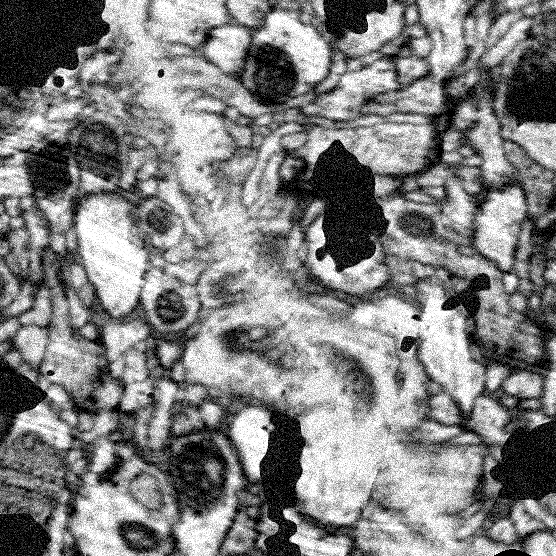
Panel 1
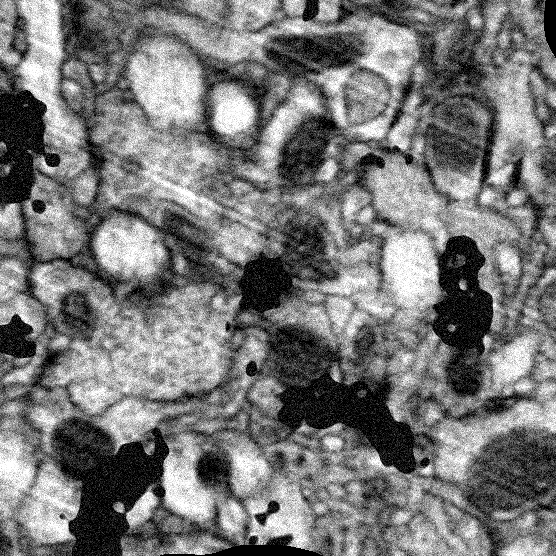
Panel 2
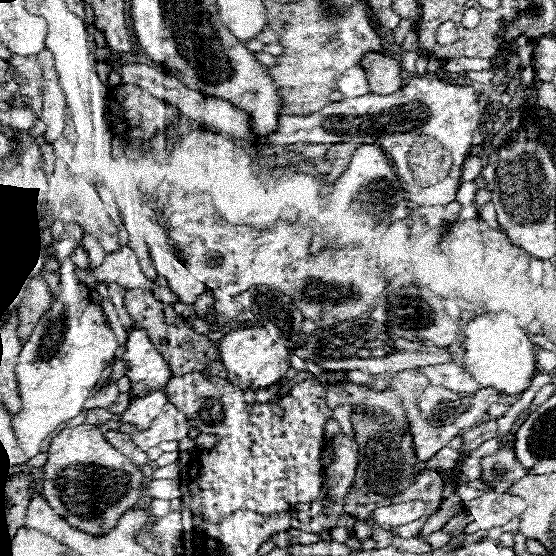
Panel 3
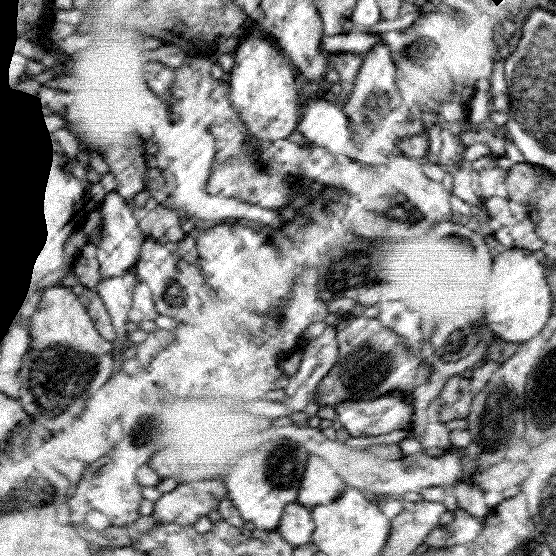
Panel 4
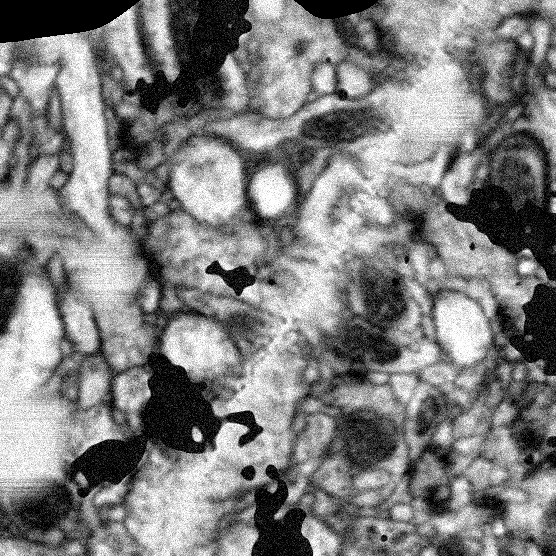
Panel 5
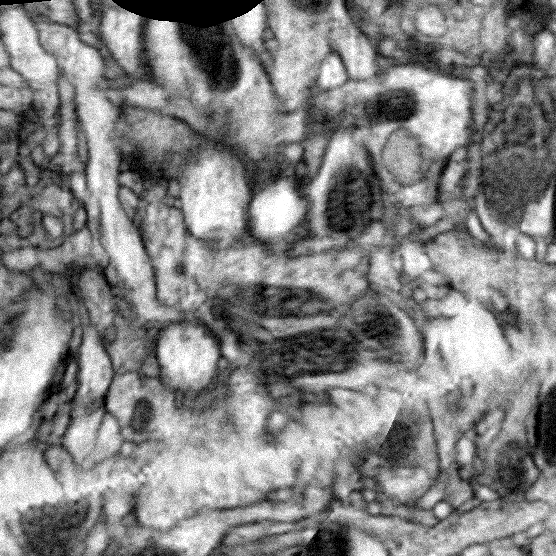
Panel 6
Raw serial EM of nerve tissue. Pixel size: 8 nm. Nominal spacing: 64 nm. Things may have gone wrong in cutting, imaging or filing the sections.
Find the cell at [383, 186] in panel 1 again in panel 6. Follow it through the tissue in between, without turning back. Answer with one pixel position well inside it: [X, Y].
[142, 454]

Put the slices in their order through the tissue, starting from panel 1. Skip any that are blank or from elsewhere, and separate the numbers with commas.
1, 4, 6, 3, 2, 5

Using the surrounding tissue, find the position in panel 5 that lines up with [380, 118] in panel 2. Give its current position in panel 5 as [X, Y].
[430, 162]

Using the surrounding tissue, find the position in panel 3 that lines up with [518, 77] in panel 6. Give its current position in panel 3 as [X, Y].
[523, 79]

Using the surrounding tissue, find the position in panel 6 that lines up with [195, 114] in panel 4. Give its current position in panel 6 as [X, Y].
[159, 238]

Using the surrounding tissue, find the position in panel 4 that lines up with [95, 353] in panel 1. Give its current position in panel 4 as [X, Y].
[546, 229]

